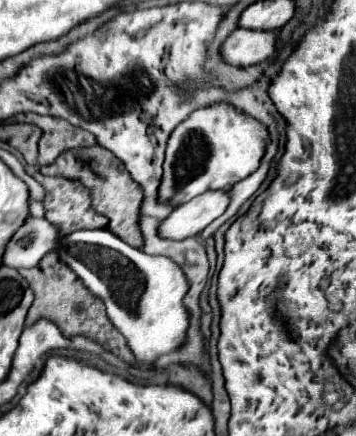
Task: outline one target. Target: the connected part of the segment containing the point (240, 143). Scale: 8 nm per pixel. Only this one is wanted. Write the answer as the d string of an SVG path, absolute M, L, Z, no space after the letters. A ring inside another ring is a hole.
M224 101L200 107L192 111L166 141L166 157L162 165L164 175L158 199L176 207L208 189L230 189L258 169L266 145L268 129L256 119L250 119L244 111L238 111Z

